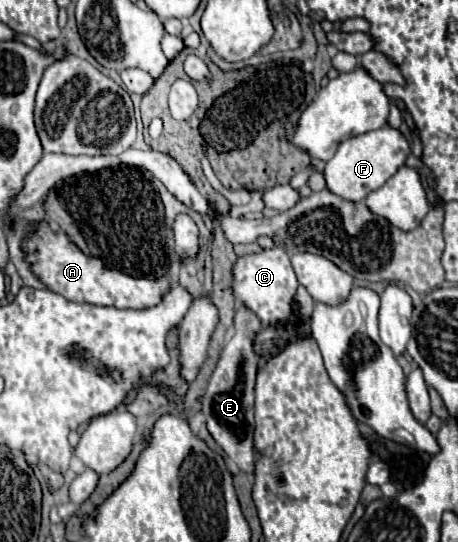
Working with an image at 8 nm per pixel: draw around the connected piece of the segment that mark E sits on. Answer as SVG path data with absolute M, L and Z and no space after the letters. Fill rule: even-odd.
M238 306L236 316L234 316L234 336L232 340L224 346L220 360L216 364L216 370L210 376L206 394L202 396L202 414L206 418L208 430L216 444L226 452L228 458L236 462L236 466L252 474L254 472L254 448L252 448L252 438L254 438L254 382L256 382L256 370L260 356L256 356L252 344L258 332L262 332L266 326L262 320L248 308L248 306Z

